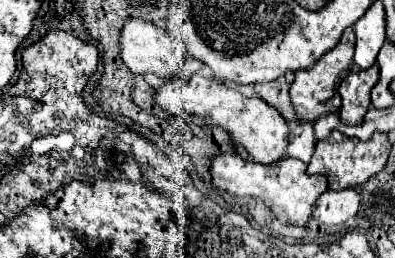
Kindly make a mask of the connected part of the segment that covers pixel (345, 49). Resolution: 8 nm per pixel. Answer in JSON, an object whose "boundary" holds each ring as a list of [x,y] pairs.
{"boundary":[[[349,27],[349,29],[345,29],[345,35],[337,43],[337,47],[327,51],[325,57],[311,71],[295,73],[295,81],[291,83],[289,97],[291,97],[291,105],[293,105],[299,121],[315,123],[317,119],[321,119],[341,107],[341,97],[337,93],[337,87],[339,87],[341,79],[353,71],[353,51],[355,51],[355,33],[353,33],[353,27]]]}

